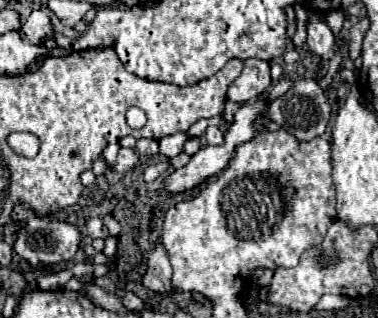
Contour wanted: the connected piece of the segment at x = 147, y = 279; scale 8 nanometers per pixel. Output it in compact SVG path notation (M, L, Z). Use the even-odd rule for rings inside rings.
M159 242L153 244L147 266L149 268L142 277L142 284L153 292L171 292L171 264L165 248Z

